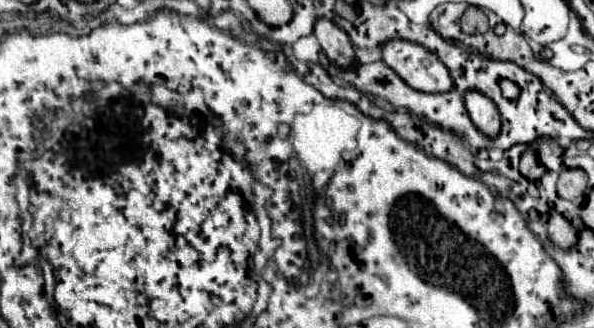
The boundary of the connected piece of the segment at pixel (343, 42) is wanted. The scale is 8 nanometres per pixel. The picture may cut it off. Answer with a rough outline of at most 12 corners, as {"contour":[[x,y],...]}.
{"contour":[[315,21],[323,53],[347,69],[357,59],[347,33],[333,21]]}

